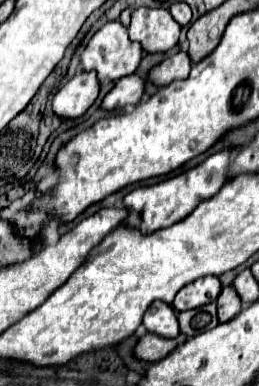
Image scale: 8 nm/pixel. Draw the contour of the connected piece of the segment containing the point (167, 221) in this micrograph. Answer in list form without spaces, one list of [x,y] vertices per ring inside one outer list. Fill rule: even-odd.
[[[222,148],[218,154],[208,156],[204,162],[200,162],[198,166],[194,166],[186,172],[170,176],[158,184],[134,188],[124,198],[124,206],[128,206],[128,210],[130,210],[124,224],[138,226],[142,232],[146,232],[146,230],[152,232],[152,230],[172,226],[174,222],[186,218],[196,208],[196,204],[200,204],[204,198],[214,196],[224,186],[224,182],[228,178],[230,162],[232,162],[232,152],[234,152],[234,148]]]

